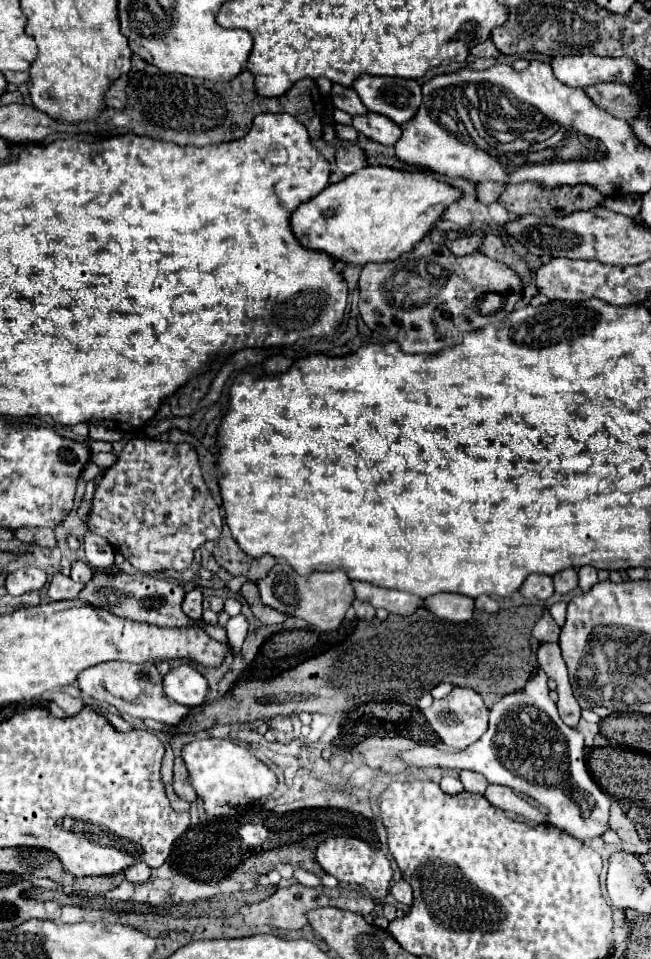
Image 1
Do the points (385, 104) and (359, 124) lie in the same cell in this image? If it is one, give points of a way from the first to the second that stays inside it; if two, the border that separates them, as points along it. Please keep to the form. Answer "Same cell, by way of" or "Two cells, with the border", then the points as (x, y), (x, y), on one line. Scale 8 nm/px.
Two cells, with the border (369, 112), (378, 113), (378, 115), (384, 115), (384, 117), (388, 117), (388, 119), (394, 121), (396, 125), (401, 126)

